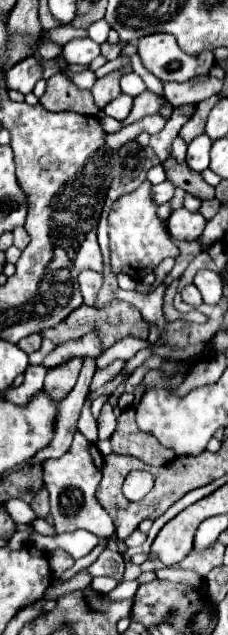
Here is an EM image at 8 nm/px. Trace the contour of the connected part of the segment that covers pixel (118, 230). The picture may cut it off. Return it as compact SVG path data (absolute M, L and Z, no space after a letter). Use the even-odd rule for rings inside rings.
M142 182L138 190L120 196L108 216L108 238L110 238L110 266L114 274L128 274L132 280L142 280L150 274L164 258L176 258L180 252L166 232L166 222L158 220L156 206L150 198L150 182Z

